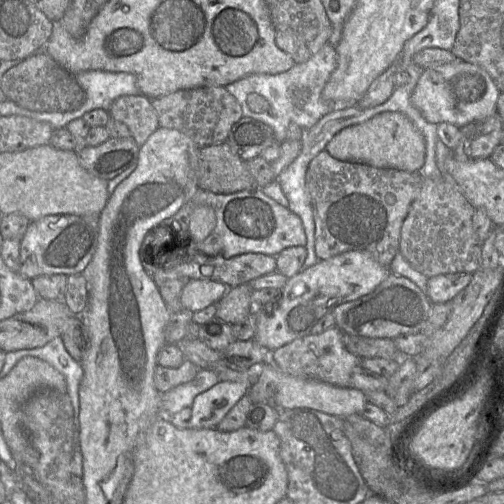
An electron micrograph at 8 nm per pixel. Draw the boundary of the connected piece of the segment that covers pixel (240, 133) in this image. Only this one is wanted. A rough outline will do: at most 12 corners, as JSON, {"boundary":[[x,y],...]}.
{"boundary":[[240,118],[226,142],[244,161],[277,143],[273,130]]}

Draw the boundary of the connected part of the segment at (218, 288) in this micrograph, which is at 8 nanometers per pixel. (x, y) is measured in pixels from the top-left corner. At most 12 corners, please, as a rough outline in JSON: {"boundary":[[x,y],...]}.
{"boundary":[[191,279],[182,289],[182,307],[192,312],[216,304],[224,283]]}

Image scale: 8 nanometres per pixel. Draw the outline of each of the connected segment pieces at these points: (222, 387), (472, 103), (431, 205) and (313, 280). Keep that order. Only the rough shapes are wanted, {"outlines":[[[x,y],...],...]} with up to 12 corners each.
{"outlines":[[[219,381],[198,394],[188,428],[215,428],[249,383]],[[425,68],[410,101],[428,122],[461,127],[495,114],[484,69]],[[423,178],[400,253],[428,278],[481,268],[475,209]],[[363,251],[319,260],[255,306],[272,352],[390,274]]]}

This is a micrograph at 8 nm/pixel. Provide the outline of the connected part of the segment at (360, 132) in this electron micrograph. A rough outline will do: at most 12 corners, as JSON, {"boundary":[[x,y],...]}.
{"boundary":[[383,112],[325,151],[340,161],[419,172],[426,144],[410,118]]}

